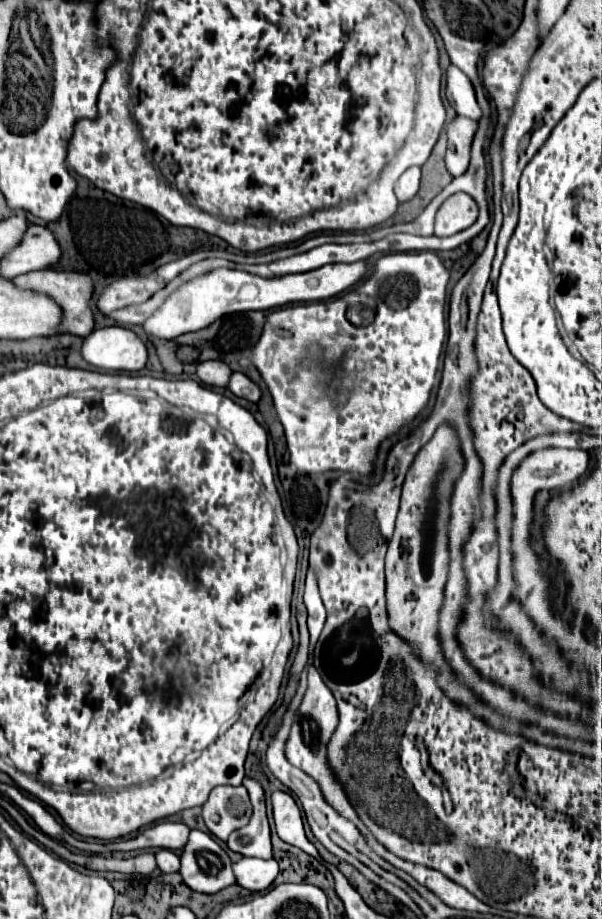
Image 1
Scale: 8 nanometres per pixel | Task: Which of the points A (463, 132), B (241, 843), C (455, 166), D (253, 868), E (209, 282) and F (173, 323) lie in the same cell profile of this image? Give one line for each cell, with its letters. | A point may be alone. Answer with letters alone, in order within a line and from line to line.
A C
B
D
E F

